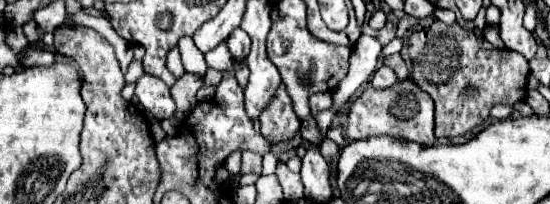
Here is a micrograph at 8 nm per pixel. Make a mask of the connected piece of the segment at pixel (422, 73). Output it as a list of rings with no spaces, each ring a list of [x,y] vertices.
[[[435,21],[429,29],[417,29],[407,37],[409,59],[411,59],[411,79],[431,95],[435,101],[435,137],[457,137],[465,135],[469,129],[479,125],[489,117],[489,109],[495,103],[515,105],[525,99],[525,85],[529,77],[529,63],[517,51],[509,49],[485,49],[473,33],[463,31],[459,25],[447,27],[441,21]]]

